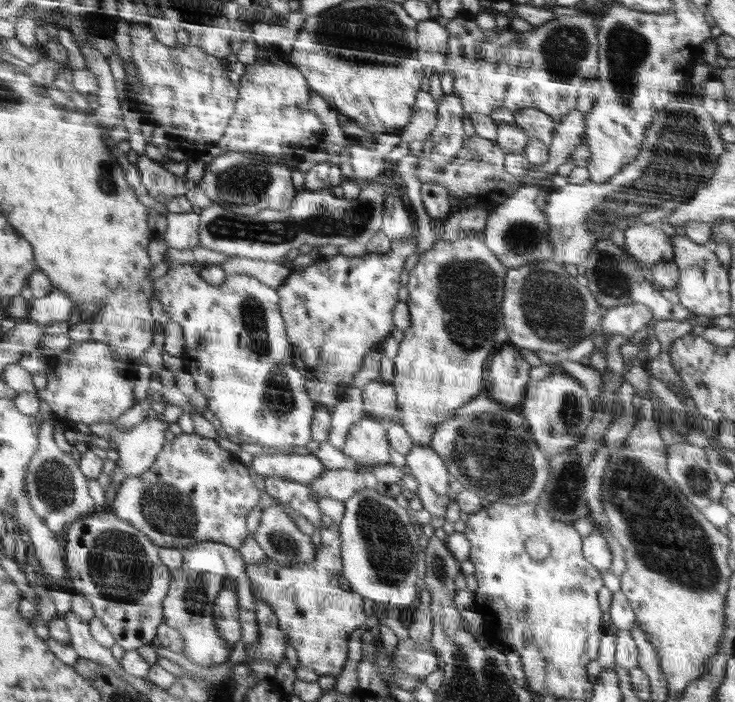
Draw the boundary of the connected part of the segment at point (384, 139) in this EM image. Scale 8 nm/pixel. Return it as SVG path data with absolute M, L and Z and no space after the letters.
M380 134L376 140L372 140L372 146L362 146L359 142L350 143L346 147L348 150L344 149L343 155L352 165L352 180L370 180L378 176L382 170L387 173L390 169L384 157L392 153L399 141L399 135Z

